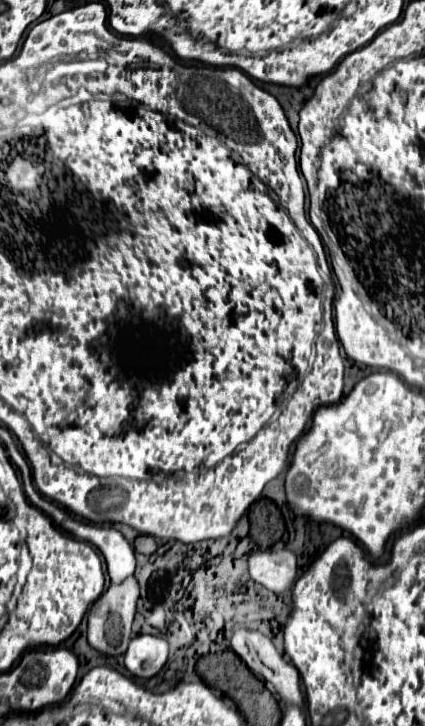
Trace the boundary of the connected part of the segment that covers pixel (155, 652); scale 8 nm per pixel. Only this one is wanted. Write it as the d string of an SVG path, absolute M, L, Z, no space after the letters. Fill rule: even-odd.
M136 636L132 638L126 654L124 664L130 674L138 678L152 678L156 676L168 660L168 640L164 636Z

